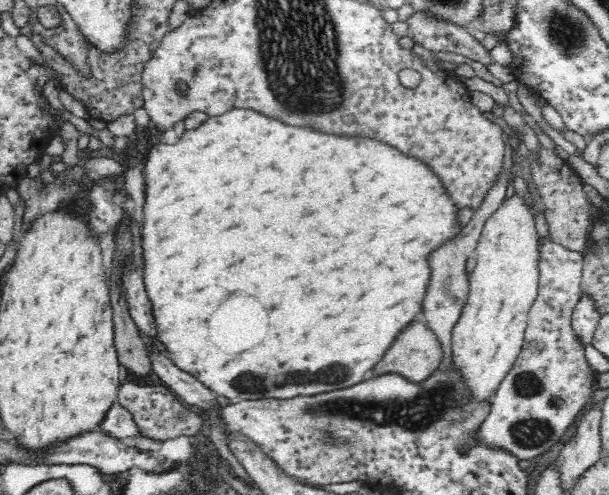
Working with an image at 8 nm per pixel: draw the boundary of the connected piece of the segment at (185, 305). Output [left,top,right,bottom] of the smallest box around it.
[143,109,463,402]

